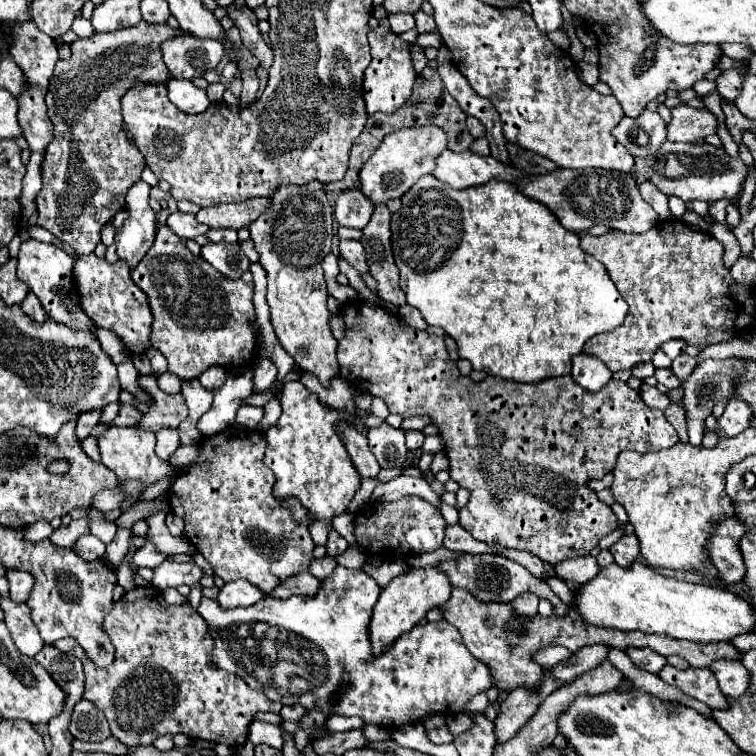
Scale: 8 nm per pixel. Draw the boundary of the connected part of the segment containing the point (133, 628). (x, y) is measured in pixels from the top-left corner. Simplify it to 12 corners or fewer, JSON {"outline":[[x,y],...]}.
{"outline":[[157,588],[105,616],[117,658],[97,668],[73,638],[83,698],[111,734],[237,748],[263,692],[211,666],[189,602]]}

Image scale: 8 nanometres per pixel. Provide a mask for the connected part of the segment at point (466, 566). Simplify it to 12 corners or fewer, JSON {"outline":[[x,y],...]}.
{"outline":[[465,554],[437,566],[453,586],[483,602],[523,592],[570,608],[521,564],[497,554]]}

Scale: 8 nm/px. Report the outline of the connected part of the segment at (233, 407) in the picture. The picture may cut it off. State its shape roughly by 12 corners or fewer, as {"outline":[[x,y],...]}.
{"outline":[[253,368],[229,376],[199,418],[201,436],[235,424],[241,398],[253,394]]}

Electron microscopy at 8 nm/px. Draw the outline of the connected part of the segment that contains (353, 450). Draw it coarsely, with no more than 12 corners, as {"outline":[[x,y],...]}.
{"outline":[[341,422],[339,434],[361,478],[377,478],[381,466],[367,438]]}

